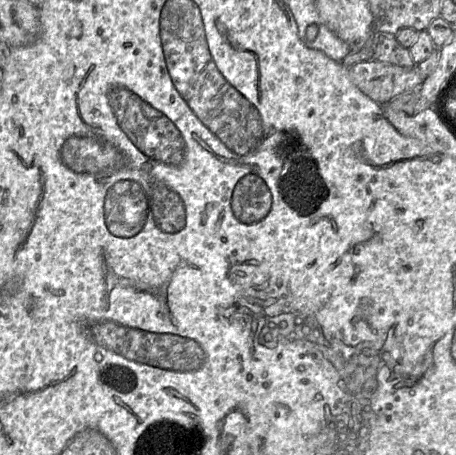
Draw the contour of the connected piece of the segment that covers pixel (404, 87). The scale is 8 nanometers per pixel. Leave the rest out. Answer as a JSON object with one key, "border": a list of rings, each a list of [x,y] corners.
{"border":[[[377,60],[354,64],[348,71],[361,92],[380,105],[388,104],[406,91],[417,90],[427,77],[416,64],[404,68]]]}

